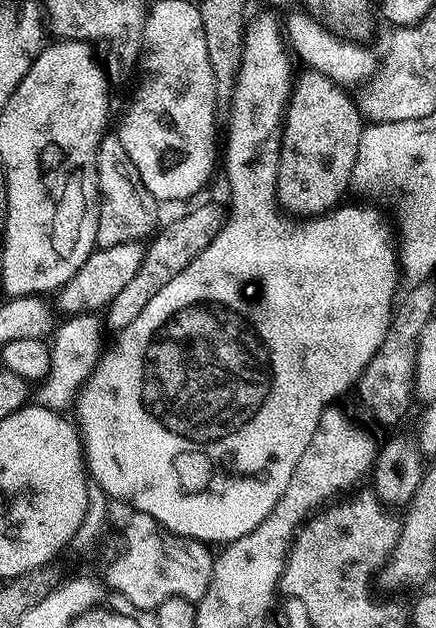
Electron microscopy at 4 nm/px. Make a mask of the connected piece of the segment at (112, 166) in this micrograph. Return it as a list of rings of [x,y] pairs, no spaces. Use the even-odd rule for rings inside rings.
[[[108,134],[100,141],[96,155],[98,182],[100,183],[100,217],[98,218],[97,245],[101,248],[118,246],[126,242],[140,242],[157,231],[156,197],[146,190],[138,174],[138,166],[130,162],[130,154],[122,146],[119,135]]]

